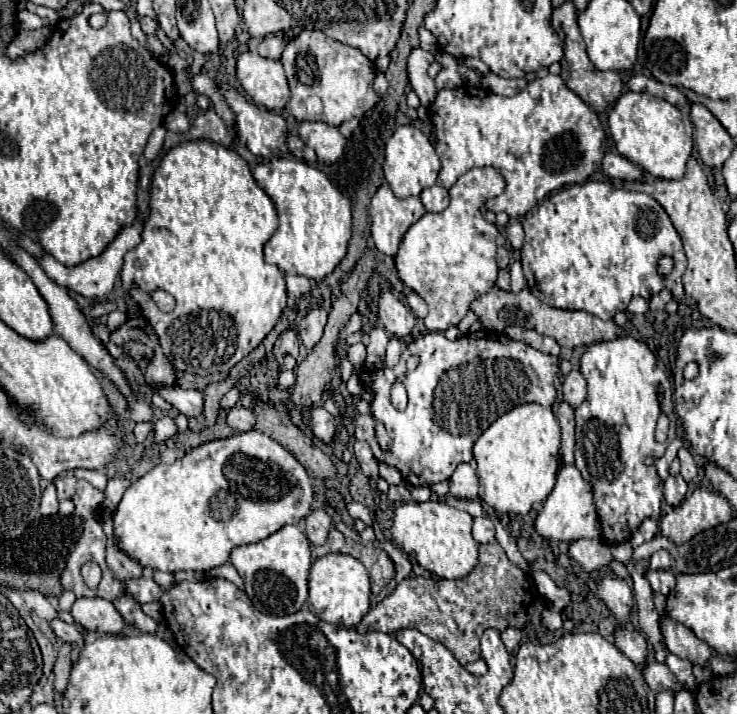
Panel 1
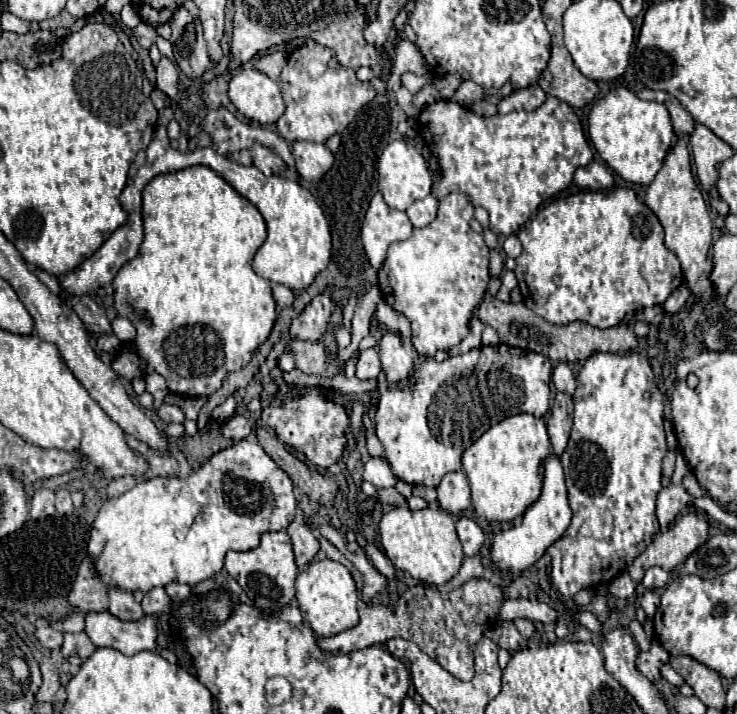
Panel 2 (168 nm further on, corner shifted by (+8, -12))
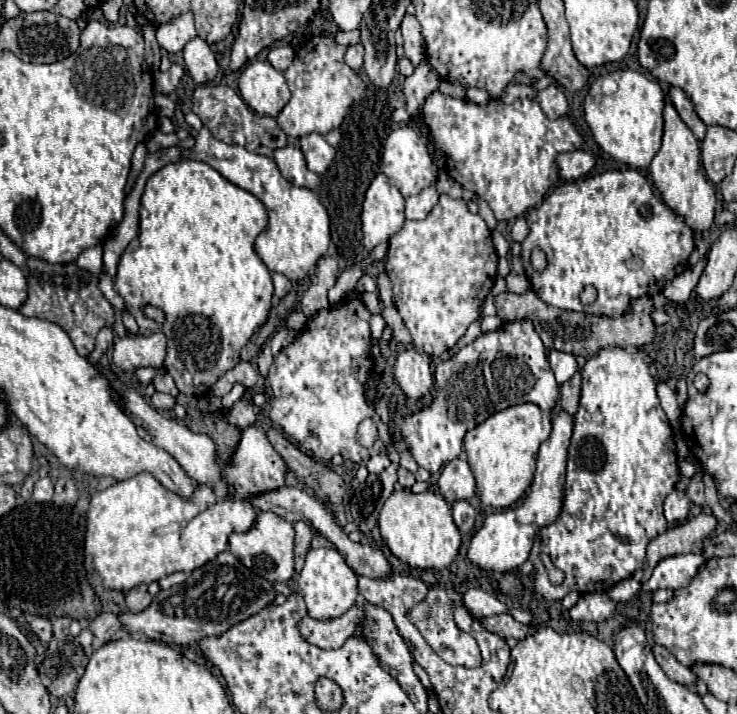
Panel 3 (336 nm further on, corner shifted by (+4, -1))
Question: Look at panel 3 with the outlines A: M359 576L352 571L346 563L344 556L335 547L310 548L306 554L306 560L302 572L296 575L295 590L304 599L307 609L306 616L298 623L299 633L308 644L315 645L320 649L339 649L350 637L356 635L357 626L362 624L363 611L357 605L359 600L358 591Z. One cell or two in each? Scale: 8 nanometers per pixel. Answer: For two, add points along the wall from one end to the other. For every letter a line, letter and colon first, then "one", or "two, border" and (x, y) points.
A: two, border (356, 604), (333, 618), (314, 618), (307, 614)

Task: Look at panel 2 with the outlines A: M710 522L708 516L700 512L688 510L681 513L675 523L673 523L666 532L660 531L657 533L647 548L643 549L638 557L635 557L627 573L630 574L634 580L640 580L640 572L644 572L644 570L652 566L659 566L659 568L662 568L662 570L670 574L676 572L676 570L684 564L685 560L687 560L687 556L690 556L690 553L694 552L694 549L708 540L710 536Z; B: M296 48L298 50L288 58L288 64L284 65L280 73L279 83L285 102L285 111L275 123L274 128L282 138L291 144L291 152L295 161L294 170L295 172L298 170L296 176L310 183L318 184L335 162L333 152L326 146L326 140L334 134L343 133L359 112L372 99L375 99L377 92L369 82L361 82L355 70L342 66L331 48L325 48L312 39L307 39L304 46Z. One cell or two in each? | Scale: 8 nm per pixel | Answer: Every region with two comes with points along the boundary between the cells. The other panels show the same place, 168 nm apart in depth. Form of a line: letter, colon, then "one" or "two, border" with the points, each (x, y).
A: one
B: two, border (324, 143), (296, 140), (291, 145)

